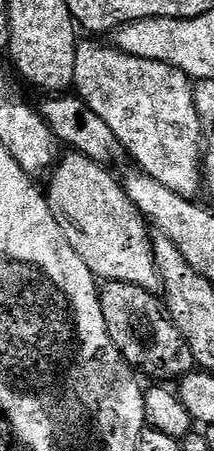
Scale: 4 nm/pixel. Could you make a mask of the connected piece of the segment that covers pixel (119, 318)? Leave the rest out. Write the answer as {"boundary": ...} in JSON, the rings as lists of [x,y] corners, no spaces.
{"boundary":[[[111,281],[100,290],[100,294],[103,319],[107,323],[113,345],[119,347],[119,351],[134,370],[142,374],[154,373],[157,376],[154,378],[157,379],[180,379],[186,373],[194,372],[195,362],[189,345],[169,316],[164,300],[154,290],[147,289],[144,285]]]}

